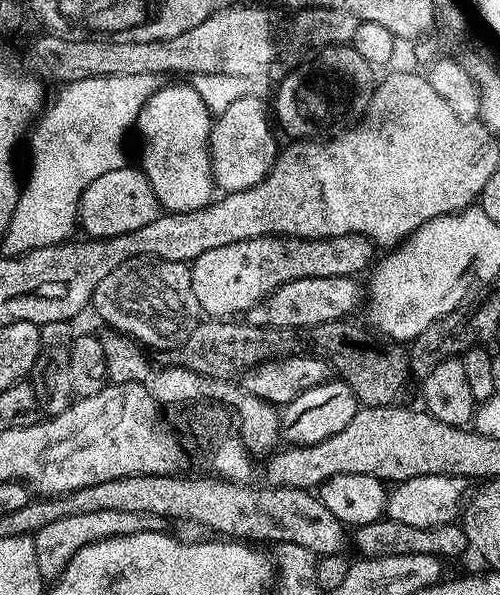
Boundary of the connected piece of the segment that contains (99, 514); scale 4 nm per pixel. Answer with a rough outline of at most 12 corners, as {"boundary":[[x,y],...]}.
{"boundary":[[133,511],[69,515],[33,534],[37,567],[54,579],[81,547],[164,528]]}

